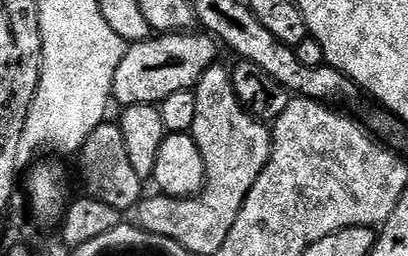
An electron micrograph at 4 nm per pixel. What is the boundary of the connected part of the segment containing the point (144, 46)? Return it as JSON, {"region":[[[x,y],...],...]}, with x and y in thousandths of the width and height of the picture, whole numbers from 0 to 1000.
{"region":[[[392,129],[346,168],[321,172],[279,285],[275,379],[297,422],[400,402],[417,363],[468,355],[480,320],[532,242],[532,156],[507,129]]]}

